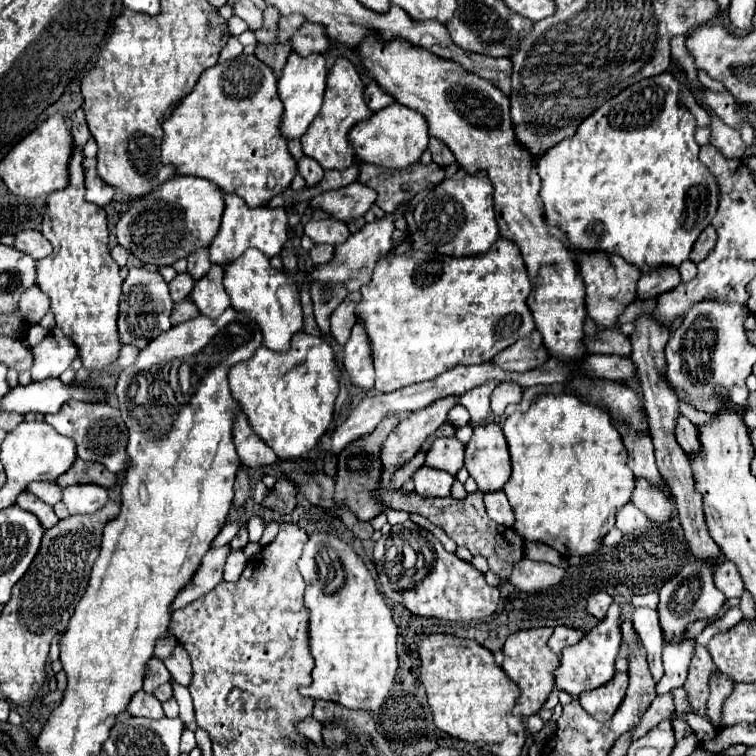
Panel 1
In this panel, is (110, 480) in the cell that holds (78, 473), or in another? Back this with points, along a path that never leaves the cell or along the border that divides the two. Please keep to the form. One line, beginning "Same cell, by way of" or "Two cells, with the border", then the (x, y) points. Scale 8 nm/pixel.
Same cell, by way of (94, 478)

